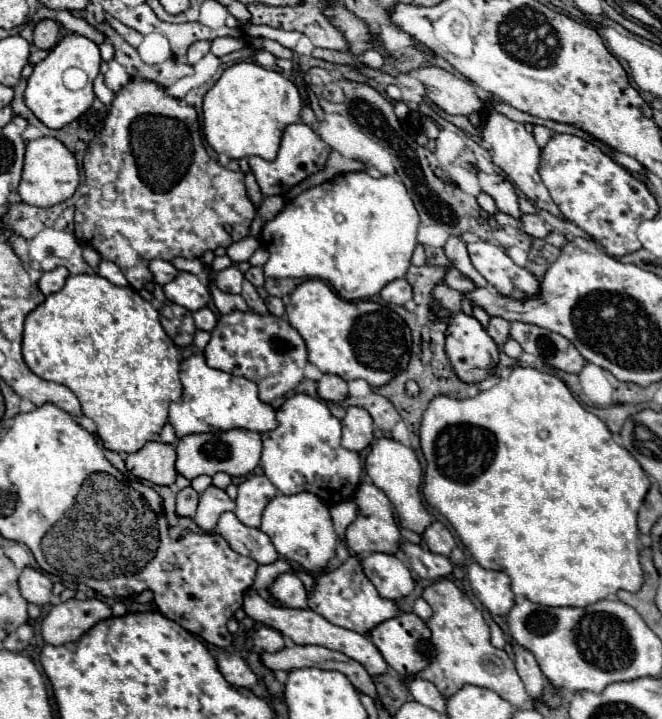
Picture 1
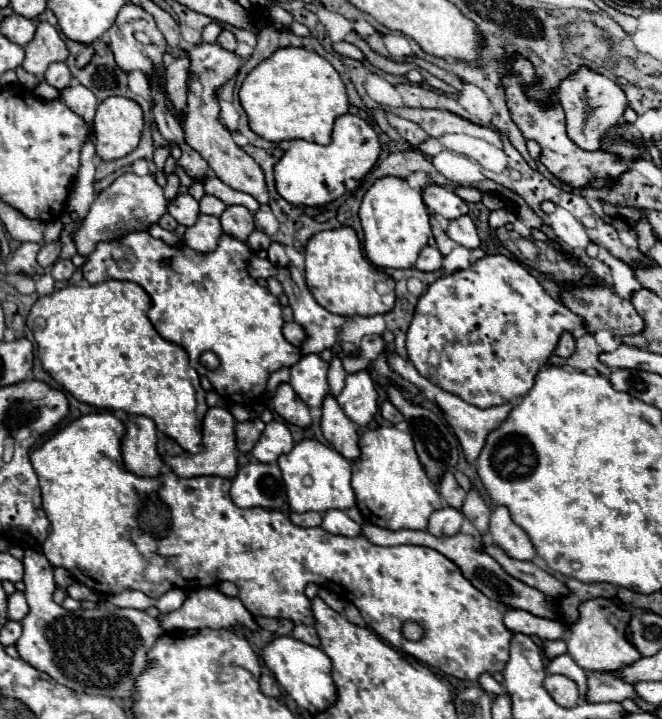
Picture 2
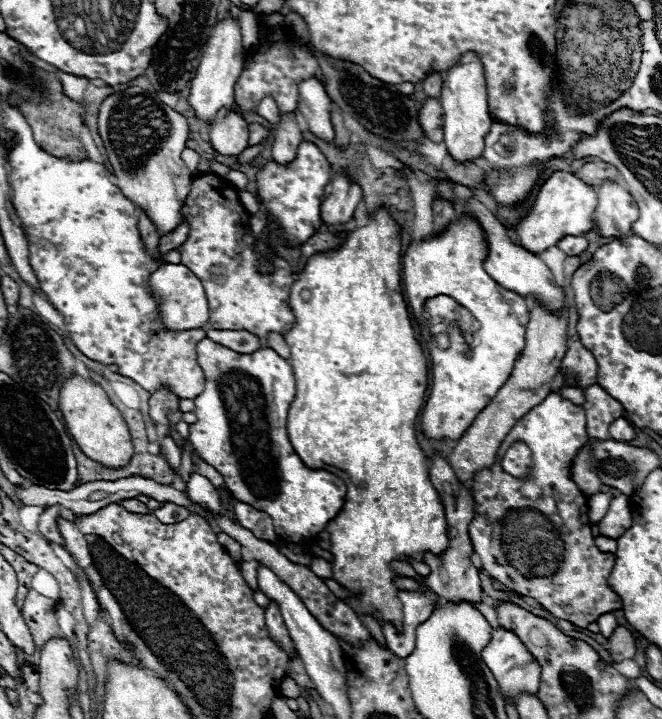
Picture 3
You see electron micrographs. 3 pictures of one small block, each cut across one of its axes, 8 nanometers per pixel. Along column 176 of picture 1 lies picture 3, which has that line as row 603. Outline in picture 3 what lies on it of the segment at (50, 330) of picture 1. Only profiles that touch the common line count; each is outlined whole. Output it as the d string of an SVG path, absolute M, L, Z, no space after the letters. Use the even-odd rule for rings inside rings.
M380 206L376 212L368 214L368 224L366 226L358 226L350 232L346 232L342 244L334 250L328 252L320 252L308 258L304 270L300 272L298 280L292 284L290 288L290 296L288 296L288 304L294 312L294 322L292 328L284 334L286 344L290 346L290 364L294 370L294 378L296 378L296 398L288 410L288 436L290 442L296 450L296 454L302 458L302 462L310 468L326 468L330 472L340 472L338 476L346 482L348 486L348 494L346 494L346 502L344 508L340 510L340 514L326 526L326 530L330 532L330 542L332 548L330 552L334 554L334 562L332 562L332 580L336 580L338 584L342 584L344 588L352 590L352 592L362 592L362 598L348 598L346 602L356 610L356 612L364 612L374 616L378 622L392 622L396 624L396 628L400 628L400 618L402 618L402 610L400 610L400 600L396 598L398 588L392 584L392 580L396 578L396 574L388 568L388 564L392 560L406 560L406 556L416 558L416 554L422 552L432 552L432 554L442 554L448 548L448 536L446 536L446 514L444 514L444 504L440 500L440 494L436 492L436 488L430 482L430 466L428 466L428 458L424 456L418 440L416 440L416 418L418 412L424 404L424 394L428 388L428 358L420 346L420 340L414 334L412 322L410 322L410 314L408 314L408 306L404 302L404 294L402 294L402 262L400 262L400 226L396 224L396 220L388 214L386 206Z

